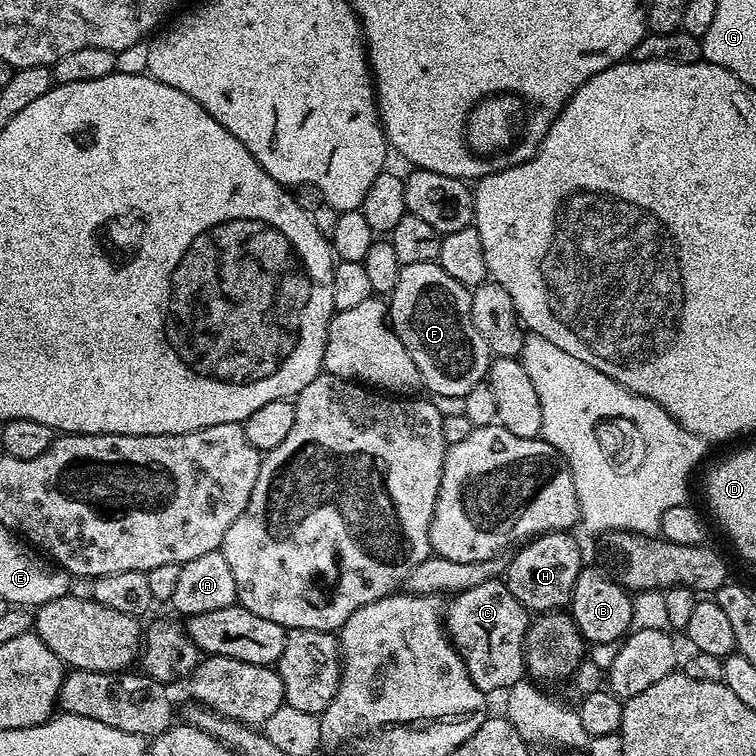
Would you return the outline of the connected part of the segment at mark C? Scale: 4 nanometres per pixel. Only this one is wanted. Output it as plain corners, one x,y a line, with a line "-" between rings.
503,579
487,580
482,586
457,592
446,604
446,635
468,668
468,677
486,694
507,690
525,679
524,639
530,613
510,594

